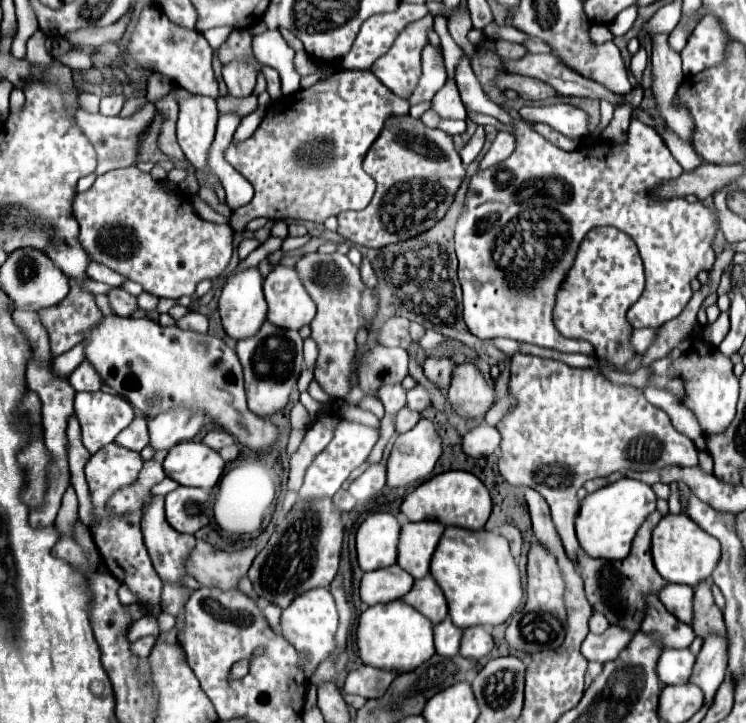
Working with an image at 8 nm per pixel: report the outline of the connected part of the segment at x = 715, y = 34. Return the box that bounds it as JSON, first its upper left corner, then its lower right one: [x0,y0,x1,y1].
[680,14,730,74]

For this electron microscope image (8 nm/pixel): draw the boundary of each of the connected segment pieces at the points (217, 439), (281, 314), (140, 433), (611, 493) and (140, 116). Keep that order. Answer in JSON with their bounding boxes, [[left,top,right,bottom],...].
[[202,430,234,450],[264,266,316,330],[116,416,148,452],[576,478,656,560],[74,102,160,174]]

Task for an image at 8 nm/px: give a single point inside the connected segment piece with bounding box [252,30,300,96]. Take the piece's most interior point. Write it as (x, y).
(270, 48)

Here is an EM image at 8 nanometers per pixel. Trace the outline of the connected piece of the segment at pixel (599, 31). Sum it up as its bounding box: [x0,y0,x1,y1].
[590,24,614,42]

